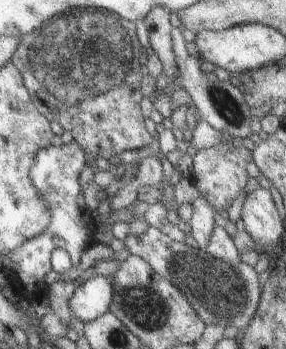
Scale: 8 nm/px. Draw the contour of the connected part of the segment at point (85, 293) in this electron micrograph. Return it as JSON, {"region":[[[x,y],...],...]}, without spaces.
{"region":[[[111,275],[92,276],[78,286],[70,296],[68,306],[71,316],[76,316],[84,322],[102,316],[108,311],[113,291]]]}

